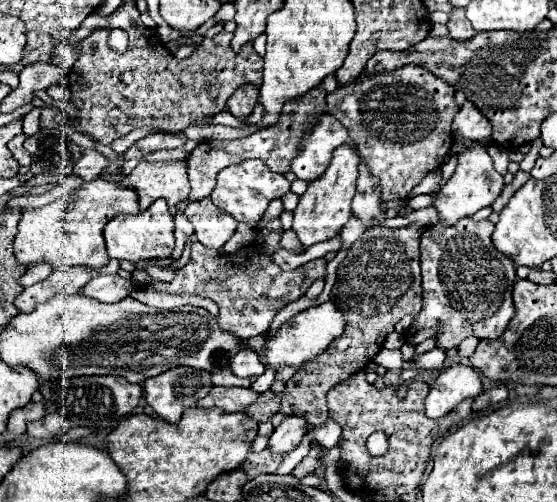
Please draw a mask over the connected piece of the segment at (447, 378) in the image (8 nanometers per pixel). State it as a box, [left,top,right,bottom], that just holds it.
[426,364,482,418]

